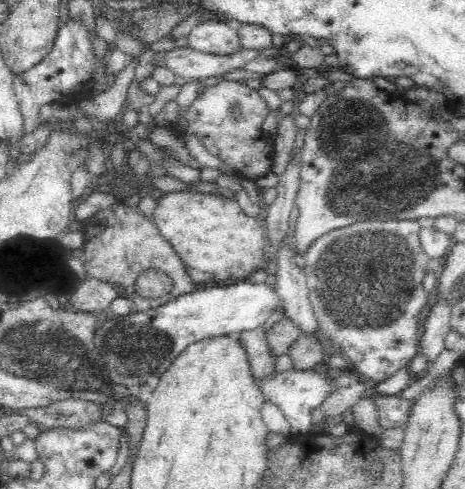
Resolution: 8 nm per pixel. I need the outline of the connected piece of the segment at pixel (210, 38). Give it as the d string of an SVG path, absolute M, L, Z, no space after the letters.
M219 20L199 23L187 36L189 47L203 53L227 55L241 49L237 26Z

